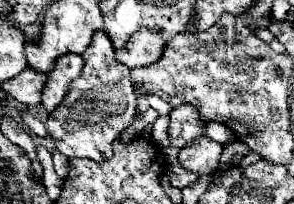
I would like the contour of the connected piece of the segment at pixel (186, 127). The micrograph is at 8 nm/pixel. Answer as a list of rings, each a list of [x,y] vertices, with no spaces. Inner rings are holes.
[[[188,103],[172,109],[168,115],[170,115],[170,125],[168,125],[170,145],[164,147],[162,153],[166,155],[168,163],[174,163],[178,151],[186,147],[186,143],[192,143],[194,139],[202,137],[202,129],[206,127],[206,123],[198,119],[198,111],[194,111]]]

